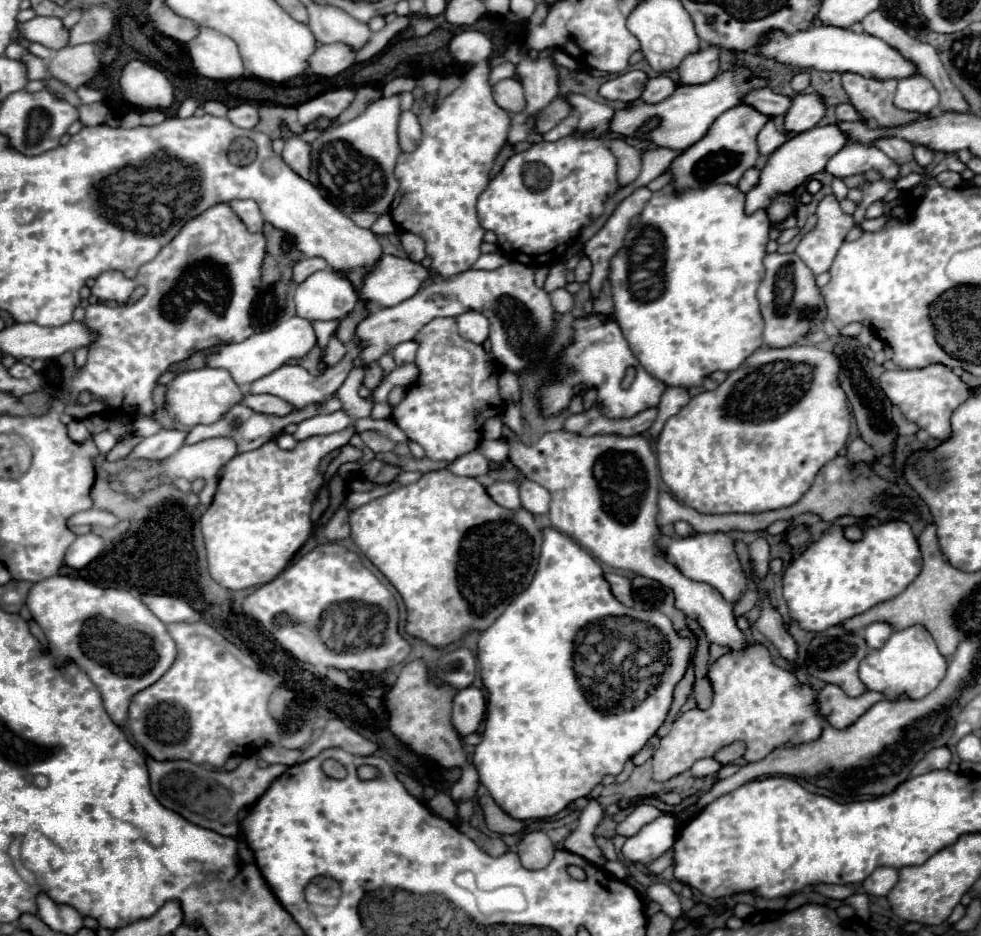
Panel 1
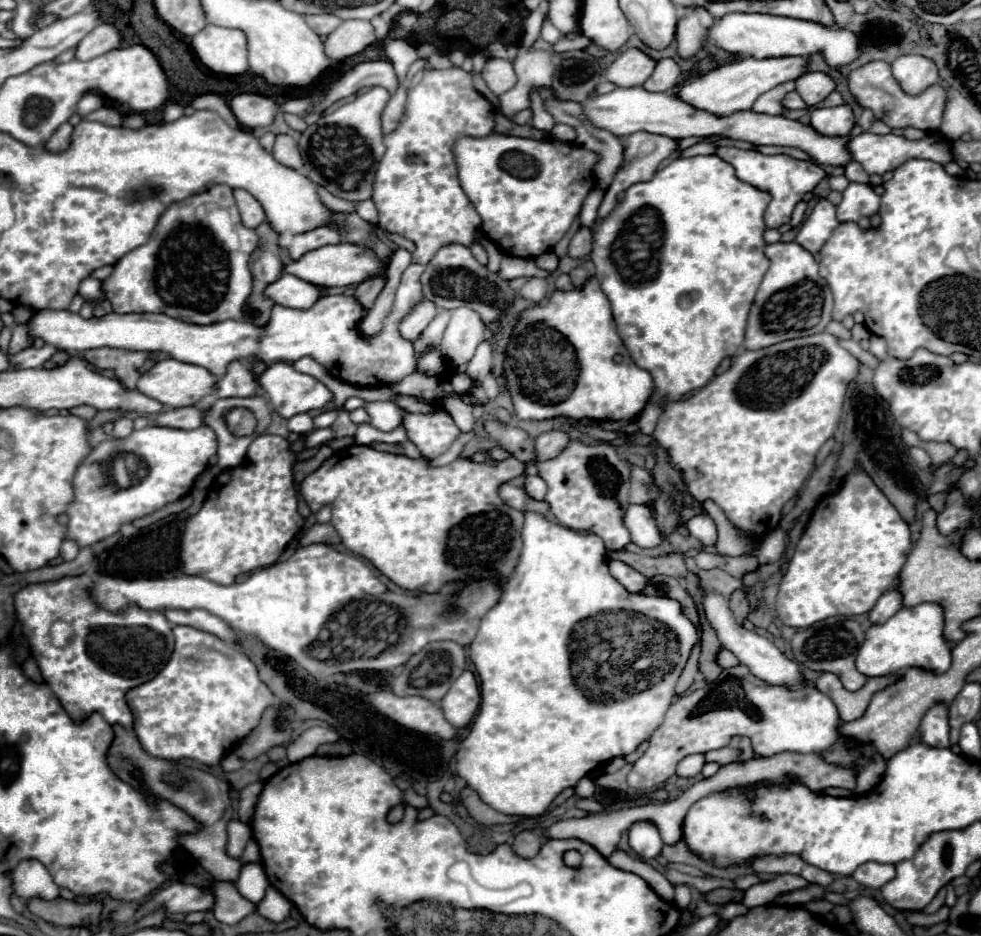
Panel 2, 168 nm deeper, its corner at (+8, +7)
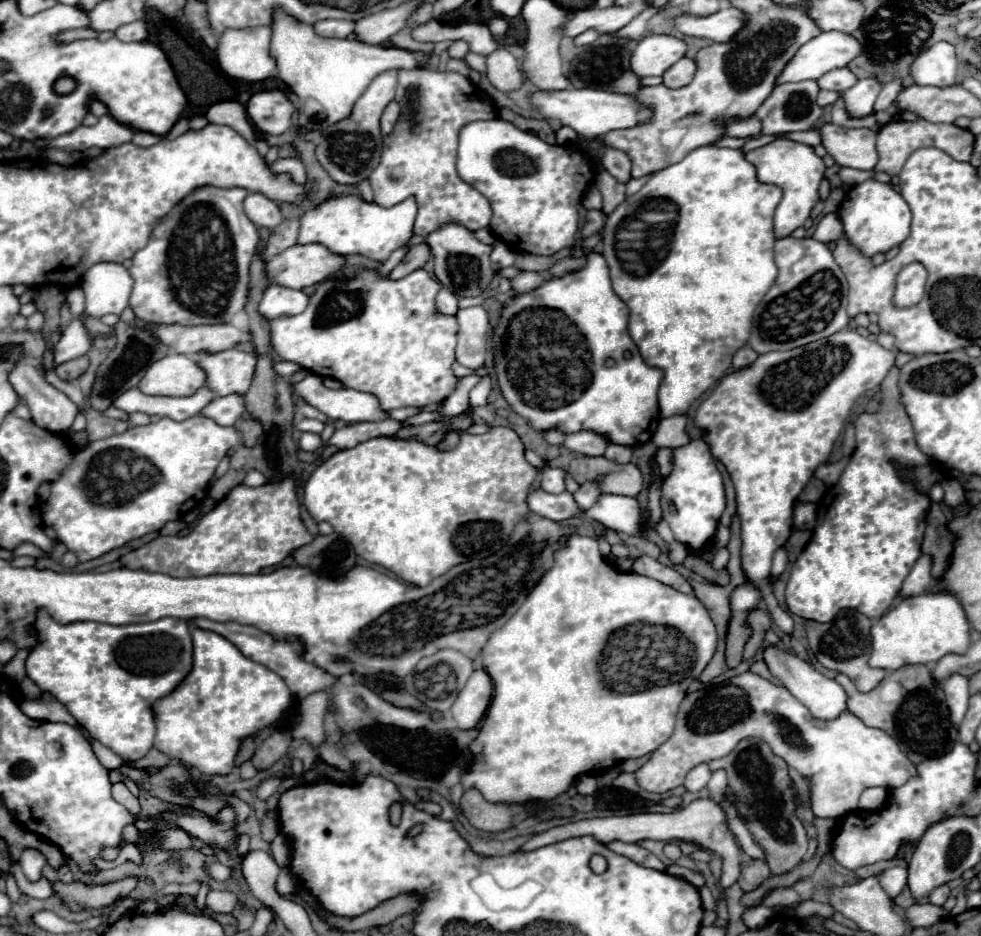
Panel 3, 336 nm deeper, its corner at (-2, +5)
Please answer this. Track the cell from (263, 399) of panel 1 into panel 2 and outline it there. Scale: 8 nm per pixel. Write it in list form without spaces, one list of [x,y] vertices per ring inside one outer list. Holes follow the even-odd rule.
[[[232,361],[226,375],[216,381],[216,397],[252,397],[258,391],[258,381],[242,361]]]

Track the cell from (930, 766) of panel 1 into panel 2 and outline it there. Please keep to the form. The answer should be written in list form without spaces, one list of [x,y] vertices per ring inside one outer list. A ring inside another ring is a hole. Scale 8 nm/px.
[[[936,703],[934,707],[930,707],[922,719],[920,725],[922,731],[922,743],[926,745],[934,745],[934,747],[948,747],[948,705],[946,703]]]

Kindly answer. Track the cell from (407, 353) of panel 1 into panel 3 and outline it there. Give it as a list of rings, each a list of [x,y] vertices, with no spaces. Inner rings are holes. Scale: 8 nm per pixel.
[[[446,287],[440,289],[440,293],[436,295],[436,311],[442,315],[456,315],[458,311],[456,295],[452,295],[452,291],[448,291]]]

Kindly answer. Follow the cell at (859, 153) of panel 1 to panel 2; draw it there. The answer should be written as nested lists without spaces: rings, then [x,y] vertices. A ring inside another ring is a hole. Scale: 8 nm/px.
[[[860,133],[858,137],[854,137],[850,141],[850,151],[852,151],[852,157],[854,161],[858,161],[866,173],[878,173],[878,175],[884,175],[886,171],[892,171],[896,169],[898,165],[902,165],[904,161],[908,159],[930,159],[930,161],[936,161],[940,165],[946,165],[952,161],[952,141],[942,137],[940,133],[926,133],[922,139],[918,141],[910,141],[902,135],[894,135],[894,133],[888,133],[888,135],[874,135],[874,133]]]

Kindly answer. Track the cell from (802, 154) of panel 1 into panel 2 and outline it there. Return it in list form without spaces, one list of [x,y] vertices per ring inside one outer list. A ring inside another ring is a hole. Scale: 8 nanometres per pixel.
[[[848,103],[830,109],[814,109],[810,125],[822,135],[848,135],[854,127],[854,111]]]

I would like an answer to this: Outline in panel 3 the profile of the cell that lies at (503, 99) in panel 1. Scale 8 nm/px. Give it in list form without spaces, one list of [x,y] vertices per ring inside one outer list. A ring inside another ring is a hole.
[[[504,47],[490,53],[486,57],[486,65],[488,65],[488,79],[498,91],[512,93],[522,87],[524,73],[518,67],[518,61]]]

